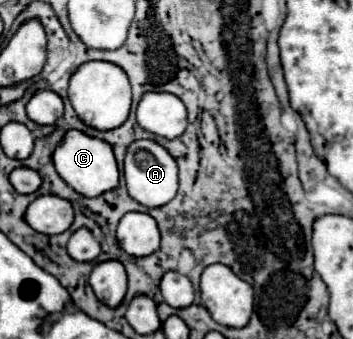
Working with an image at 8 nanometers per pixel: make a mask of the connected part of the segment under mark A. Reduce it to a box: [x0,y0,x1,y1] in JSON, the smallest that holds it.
[123,138,179,208]

